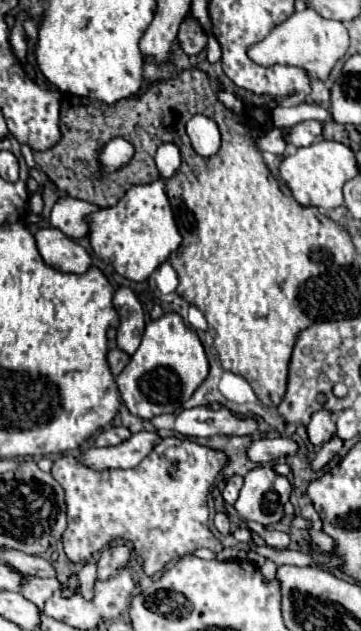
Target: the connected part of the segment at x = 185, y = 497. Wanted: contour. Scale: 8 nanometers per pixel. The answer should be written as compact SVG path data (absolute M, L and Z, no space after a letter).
M169 437L163 439L151 455L147 455L137 467L133 469L103 469L97 471L93 467L85 467L79 457L75 455L61 455L55 459L51 475L55 481L65 489L65 501L67 501L67 529L63 533L63 545L65 555L73 563L85 563L91 561L93 553L107 547L113 539L131 541L135 545L135 551L143 557L143 569L147 575L155 575L161 571L171 559L179 559L187 553L193 553L195 549L207 547L215 553L223 551L223 545L215 535L209 531L209 509L207 509L207 497L209 489L215 483L217 473L229 463L227 455L219 449L211 449L205 445L199 445L189 439L177 439Z

